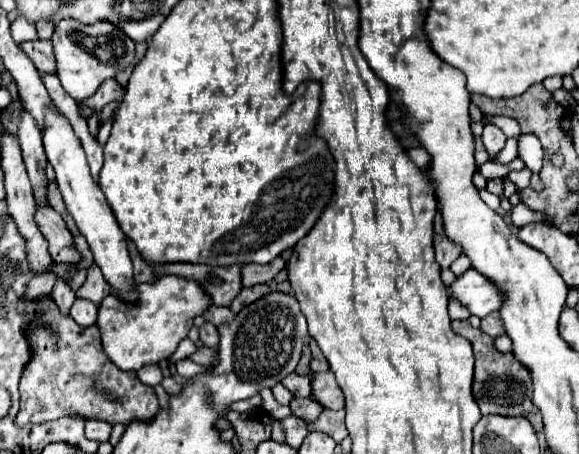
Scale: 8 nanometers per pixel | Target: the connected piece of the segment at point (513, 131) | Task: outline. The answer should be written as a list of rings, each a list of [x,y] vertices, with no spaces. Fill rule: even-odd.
[[[483,116],[483,122],[491,122],[497,128],[501,128],[507,138],[513,138],[513,136],[521,134],[519,124],[513,118],[507,118],[507,116]]]

